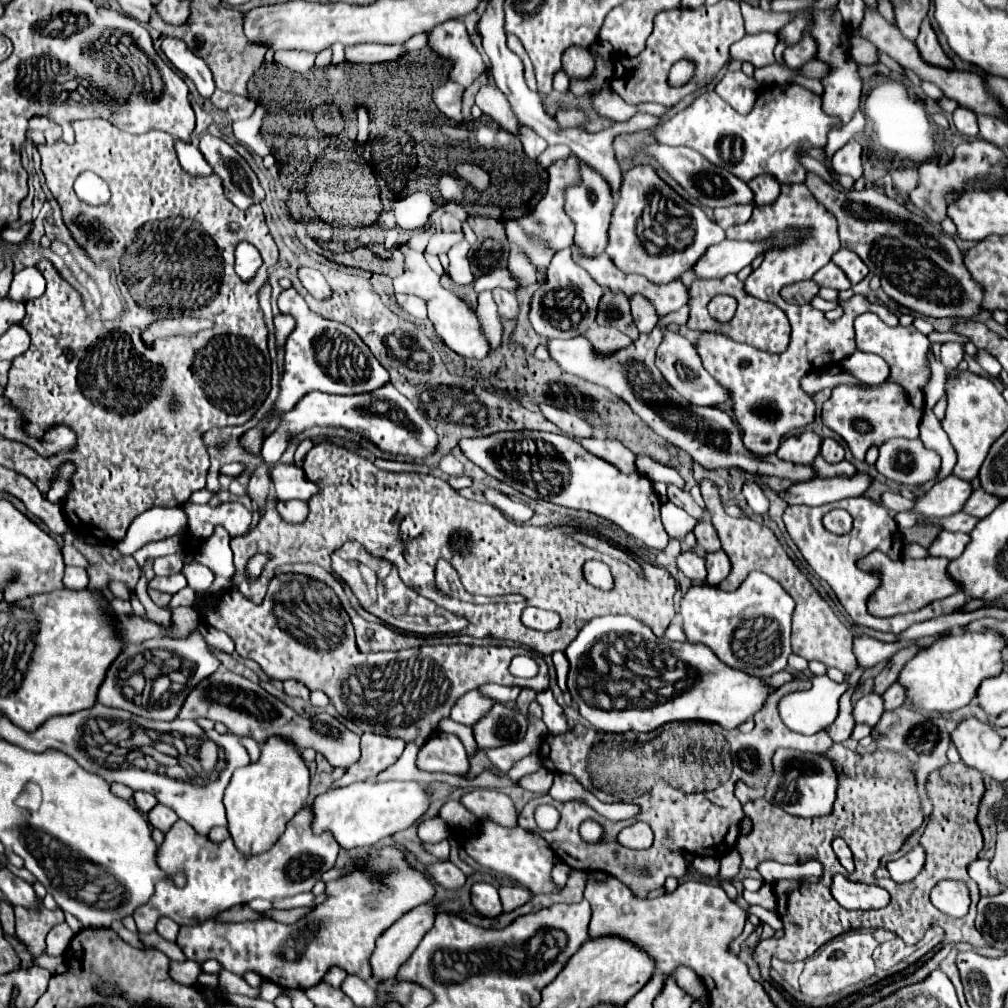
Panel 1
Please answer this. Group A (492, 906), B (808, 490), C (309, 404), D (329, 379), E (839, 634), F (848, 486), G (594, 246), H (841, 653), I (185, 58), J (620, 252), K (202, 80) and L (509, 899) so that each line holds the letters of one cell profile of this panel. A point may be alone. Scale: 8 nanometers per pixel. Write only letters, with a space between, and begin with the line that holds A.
A
B F
C
D
E H
G
I K
J
L

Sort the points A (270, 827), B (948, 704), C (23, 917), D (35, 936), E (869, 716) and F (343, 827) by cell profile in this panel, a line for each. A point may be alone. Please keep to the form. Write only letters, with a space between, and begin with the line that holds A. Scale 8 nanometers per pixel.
A
B
C D
E
F

